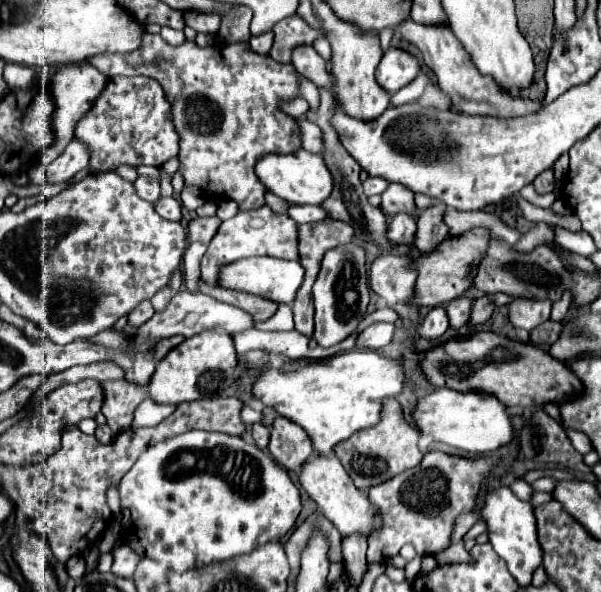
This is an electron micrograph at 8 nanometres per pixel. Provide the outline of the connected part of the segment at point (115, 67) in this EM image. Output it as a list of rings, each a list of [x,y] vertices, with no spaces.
[[[144,34],[140,48],[136,52],[112,54],[112,56],[92,56],[88,64],[96,66],[104,76],[150,76],[156,78],[172,104],[172,116],[176,132],[180,136],[180,172],[186,178],[186,184],[200,186],[206,196],[218,194],[238,202],[240,210],[264,206],[266,188],[254,174],[254,162],[262,154],[270,152],[296,152],[300,146],[300,132],[292,116],[284,114],[278,108],[280,100],[290,100],[298,96],[298,72],[292,64],[278,64],[272,58],[264,58],[256,52],[246,50],[244,44],[222,44],[210,48],[198,48],[194,42],[184,42],[180,46],[168,44],[160,34]]]

